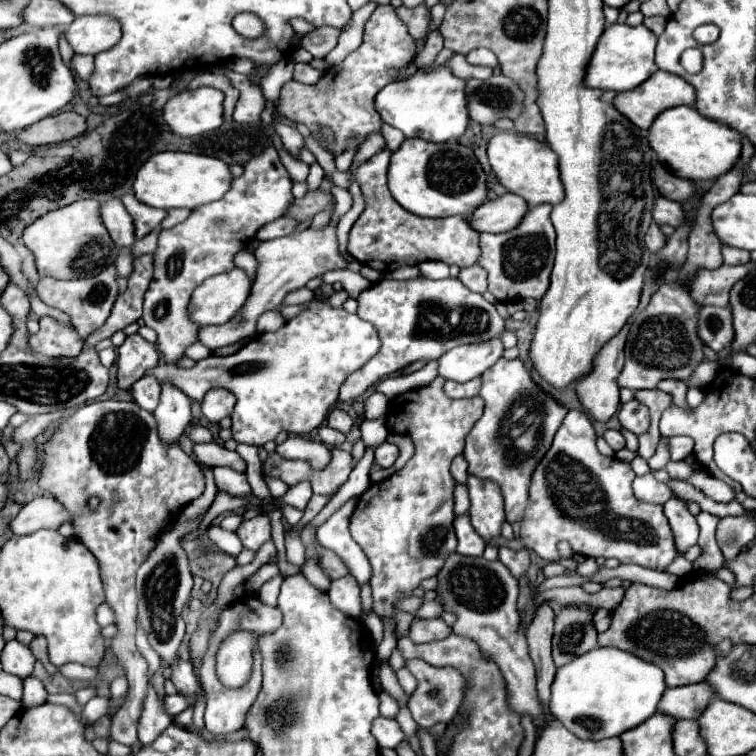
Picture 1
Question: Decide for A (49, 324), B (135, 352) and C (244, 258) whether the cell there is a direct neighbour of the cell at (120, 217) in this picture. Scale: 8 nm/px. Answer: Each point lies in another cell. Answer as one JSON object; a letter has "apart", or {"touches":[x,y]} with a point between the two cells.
{"A":"apart","B":"apart","C":"apart"}

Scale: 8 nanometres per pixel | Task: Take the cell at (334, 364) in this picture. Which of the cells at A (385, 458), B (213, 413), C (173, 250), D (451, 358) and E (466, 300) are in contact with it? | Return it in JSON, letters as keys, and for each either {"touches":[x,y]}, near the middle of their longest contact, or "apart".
{"A":"apart","B":{"touches":[226,390]},"C":{"touches":[169,363]},"D":"apart","E":{"touches":[368,359]}}

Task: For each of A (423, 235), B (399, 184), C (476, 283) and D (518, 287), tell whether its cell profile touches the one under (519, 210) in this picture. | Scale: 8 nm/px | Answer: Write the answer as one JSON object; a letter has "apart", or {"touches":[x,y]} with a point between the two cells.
{"A":{"touches":[473,226]},"B":{"touches":[477,206]},"C":"apart","D":{"touches":[507,230]}}

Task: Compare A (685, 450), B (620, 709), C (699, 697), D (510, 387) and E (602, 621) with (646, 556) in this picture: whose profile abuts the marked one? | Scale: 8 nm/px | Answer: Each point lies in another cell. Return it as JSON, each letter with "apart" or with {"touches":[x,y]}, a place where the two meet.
{"A":"apart","B":"apart","C":"apart","D":{"touches":[538,463]},"E":"apart"}

